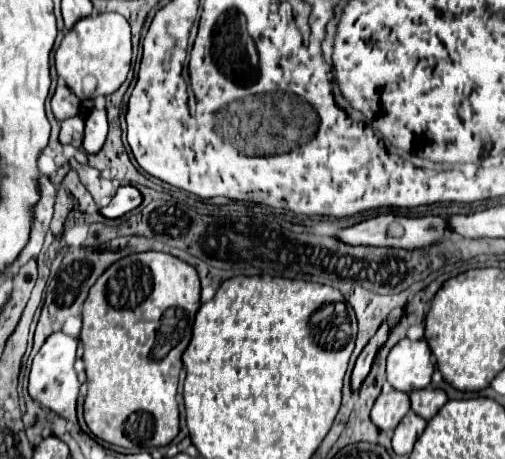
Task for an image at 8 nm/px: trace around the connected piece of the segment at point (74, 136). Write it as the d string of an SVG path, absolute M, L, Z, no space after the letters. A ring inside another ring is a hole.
M80 114L62 122L62 130L60 130L60 144L62 146L72 144L74 148L80 148L82 138L84 138L84 120Z

